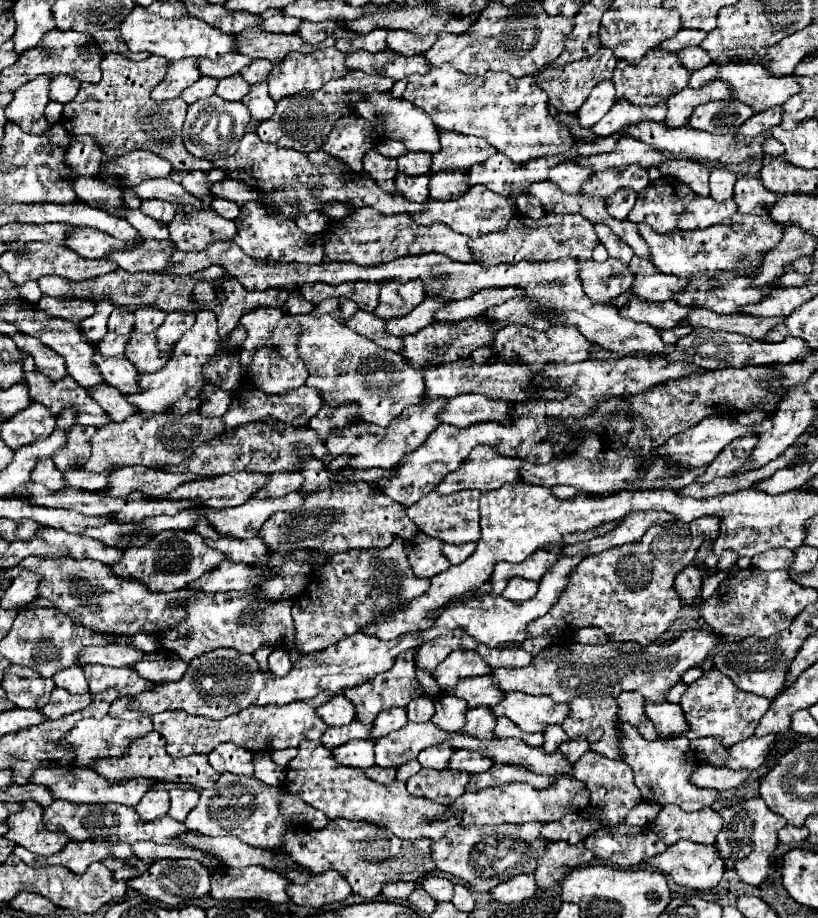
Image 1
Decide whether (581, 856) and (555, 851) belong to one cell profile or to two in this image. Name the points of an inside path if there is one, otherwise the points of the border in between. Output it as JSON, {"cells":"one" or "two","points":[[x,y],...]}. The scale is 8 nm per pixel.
{"cells":"one","points":[[568,856]]}

